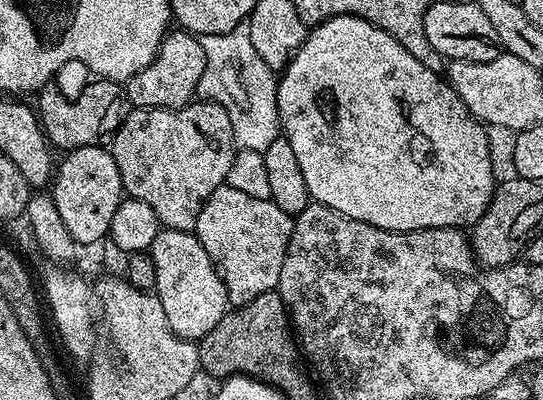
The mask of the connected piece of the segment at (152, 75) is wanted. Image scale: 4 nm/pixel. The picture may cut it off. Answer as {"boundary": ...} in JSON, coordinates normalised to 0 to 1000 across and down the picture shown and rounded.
{"boundary":[[[315,75],[306,83],[282,155],[230,203],[232,248],[249,270],[335,270],[365,240],[368,185],[376,185],[378,163],[370,98],[354,80]]]}

